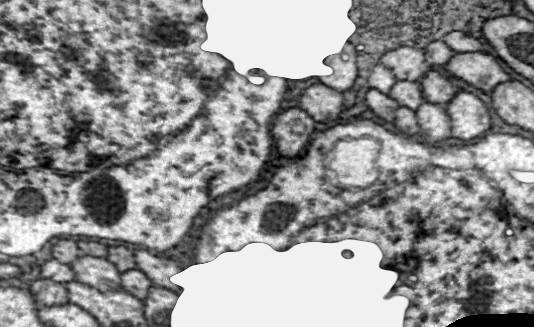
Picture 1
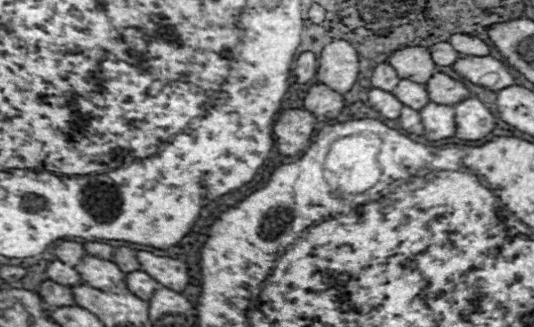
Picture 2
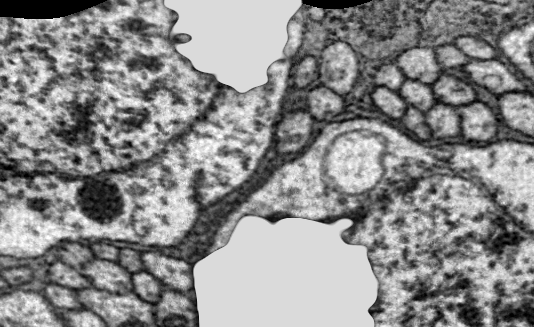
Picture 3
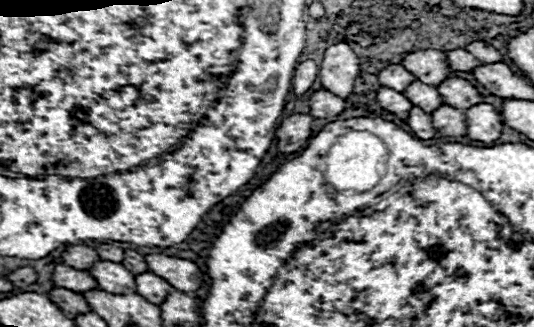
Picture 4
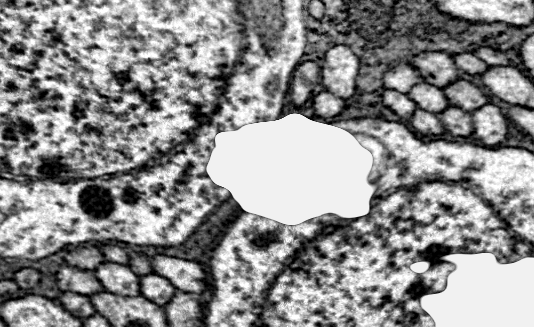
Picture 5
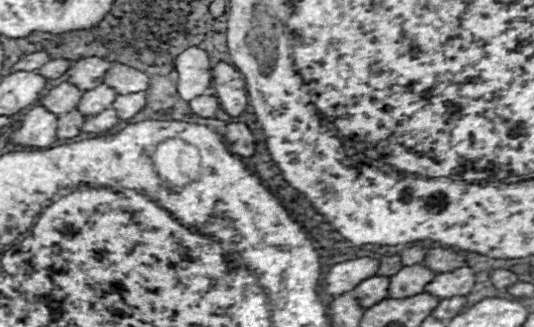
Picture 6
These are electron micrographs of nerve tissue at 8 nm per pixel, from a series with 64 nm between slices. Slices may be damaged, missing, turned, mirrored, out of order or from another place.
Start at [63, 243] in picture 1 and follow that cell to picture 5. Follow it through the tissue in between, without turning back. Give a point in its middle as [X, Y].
[87, 259]

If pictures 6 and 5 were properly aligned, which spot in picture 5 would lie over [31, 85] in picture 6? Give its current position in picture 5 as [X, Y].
[502, 85]

